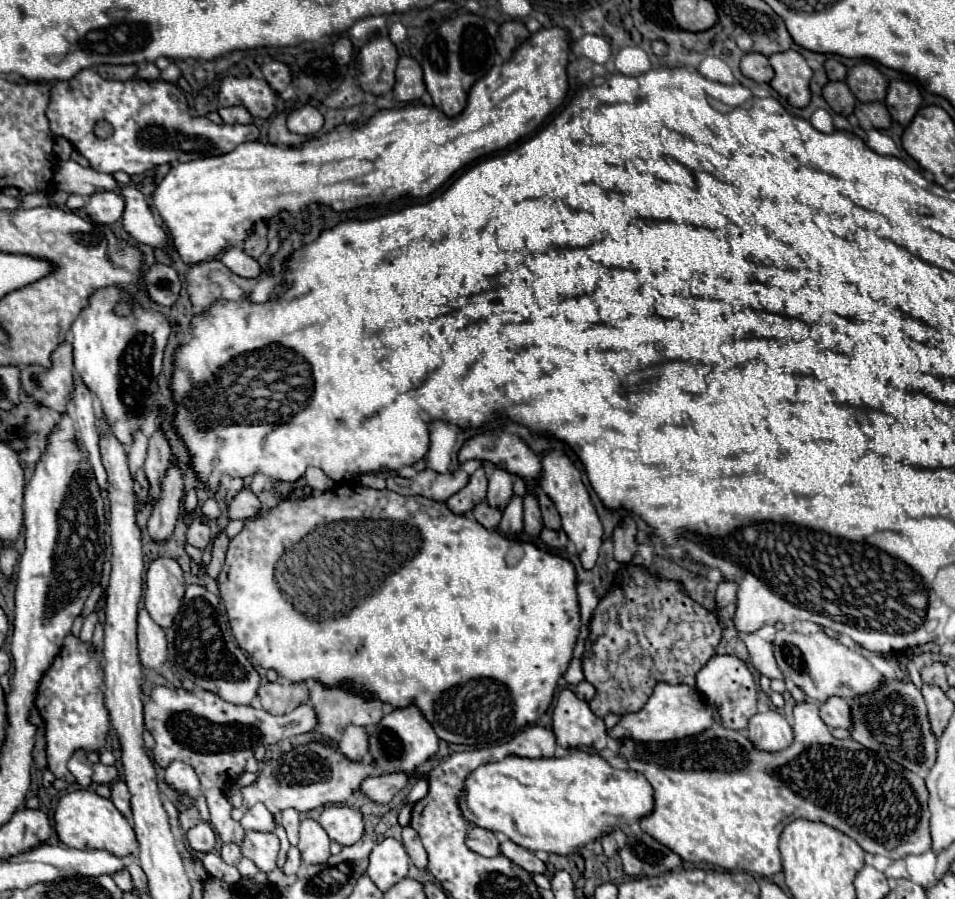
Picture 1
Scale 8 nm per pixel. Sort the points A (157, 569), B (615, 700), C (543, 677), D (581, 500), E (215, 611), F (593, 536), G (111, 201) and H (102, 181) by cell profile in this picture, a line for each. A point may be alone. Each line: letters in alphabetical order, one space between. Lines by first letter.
A
B
C
D F
E
G
H

